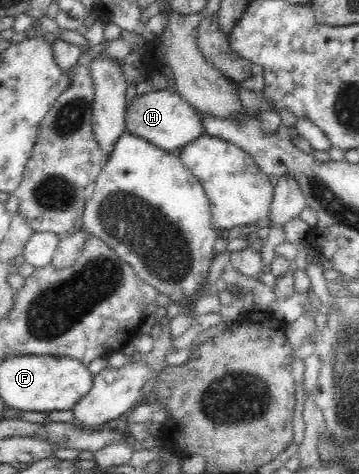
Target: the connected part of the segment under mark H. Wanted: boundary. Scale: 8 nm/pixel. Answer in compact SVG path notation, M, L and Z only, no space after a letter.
M175 88L155 89L133 96L126 105L124 117L126 132L140 136L140 138L155 144L159 149L167 150L175 155L179 154L183 146L187 146L187 142L204 134L199 111L181 98Z

